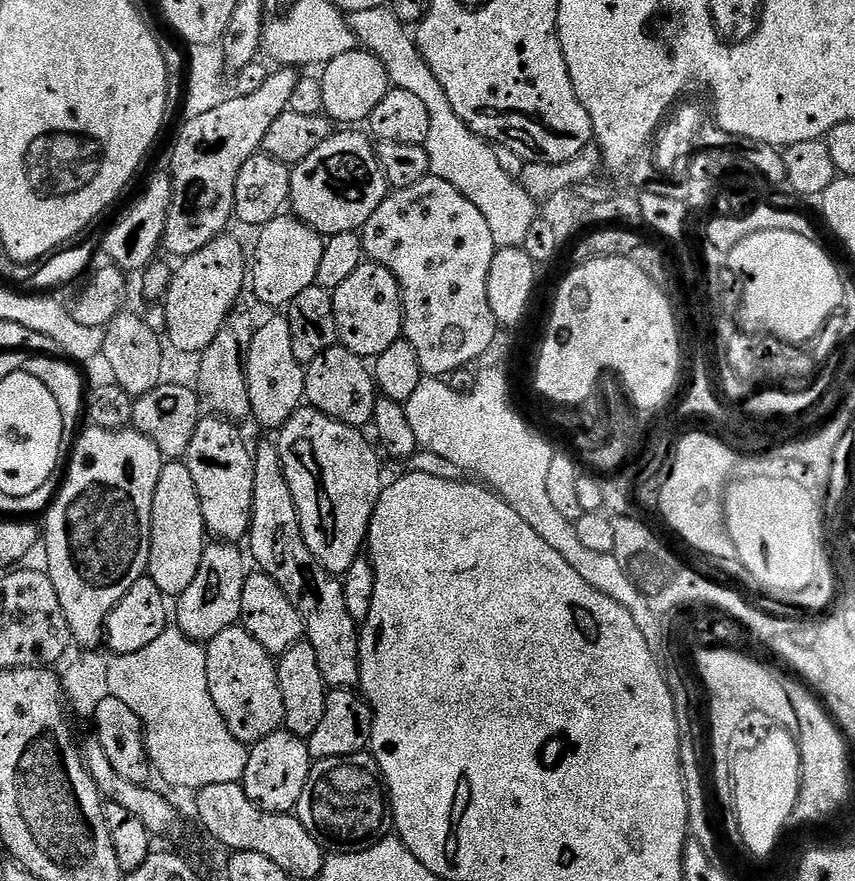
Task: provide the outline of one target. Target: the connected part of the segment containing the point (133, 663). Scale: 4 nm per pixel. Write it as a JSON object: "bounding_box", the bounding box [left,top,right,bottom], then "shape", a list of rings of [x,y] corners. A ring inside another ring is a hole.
{"bounding_box":[108,628,249,790],"shape":[[[169,628],[145,649],[134,654],[115,655],[108,663],[109,695],[122,700],[139,718],[153,771],[176,788],[199,790],[219,782],[239,783],[245,774],[249,749],[230,733],[225,719],[214,705],[209,690],[209,675],[206,674],[207,657],[207,649],[199,641],[182,635],[177,628]]]}

